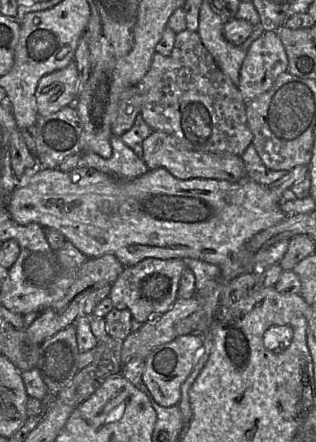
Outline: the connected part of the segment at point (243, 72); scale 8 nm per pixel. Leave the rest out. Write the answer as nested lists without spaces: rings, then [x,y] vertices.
[[[265,31],[247,49],[246,57],[240,70],[238,89],[245,104],[268,91],[277,77],[287,71],[288,58],[284,46],[275,31]]]

